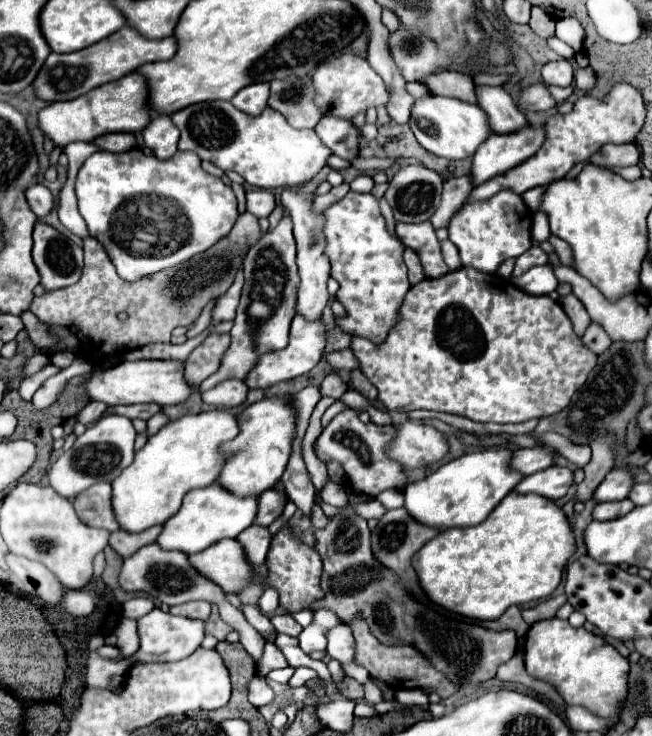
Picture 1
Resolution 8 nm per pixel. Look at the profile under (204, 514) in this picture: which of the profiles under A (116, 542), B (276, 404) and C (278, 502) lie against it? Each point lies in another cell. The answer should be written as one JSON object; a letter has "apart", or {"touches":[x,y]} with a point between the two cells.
{"A":{"touches":[159,534]},"B":{"touches":[234,493]},"C":{"touches":[256,510]}}

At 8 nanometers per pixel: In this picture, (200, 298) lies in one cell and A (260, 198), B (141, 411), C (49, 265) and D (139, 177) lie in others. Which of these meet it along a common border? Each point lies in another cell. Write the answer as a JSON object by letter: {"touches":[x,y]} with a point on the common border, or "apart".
{"A":{"touches":[252,214]},"B":"apart","C":{"touches":[80,275]},"D":{"touches":[162,269]}}

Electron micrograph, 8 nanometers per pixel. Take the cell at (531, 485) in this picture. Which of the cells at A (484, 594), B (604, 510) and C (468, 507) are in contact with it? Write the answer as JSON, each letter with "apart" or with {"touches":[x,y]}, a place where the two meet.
{"A":{"touches":[533,493]},"B":"apart","C":{"touches":[517,483]}}

